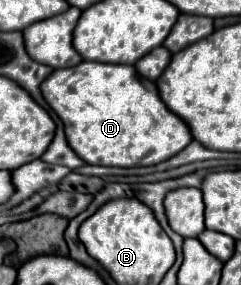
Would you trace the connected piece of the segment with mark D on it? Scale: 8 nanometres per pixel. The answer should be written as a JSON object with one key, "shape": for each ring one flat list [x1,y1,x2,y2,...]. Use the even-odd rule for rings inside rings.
{"shape":[[84,60,74,68,54,70,40,90,62,120,68,146,86,164,152,166,172,158,192,140,188,126,160,100,156,84,142,78,134,66]]}

